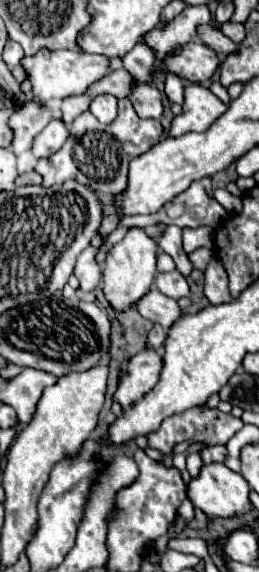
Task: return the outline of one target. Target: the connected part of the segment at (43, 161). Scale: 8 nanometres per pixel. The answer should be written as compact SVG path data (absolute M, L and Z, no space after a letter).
M128 98L120 100L120 112L112 124L100 124L90 112L80 114L68 136L68 144L64 144L56 154L48 158L40 158L36 164L36 172L42 174L44 186L62 184L64 180L78 180L80 184L86 184L94 188L100 196L100 200L110 202L118 190L124 190L126 174L128 174L128 162L146 150L150 150L162 136L162 126L158 120L142 120L134 112Z

